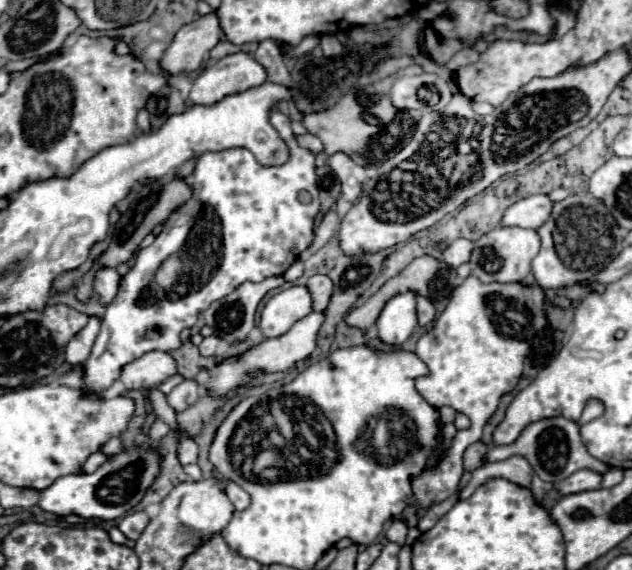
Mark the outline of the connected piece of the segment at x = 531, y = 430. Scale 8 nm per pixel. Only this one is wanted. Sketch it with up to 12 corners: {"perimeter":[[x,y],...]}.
{"perimeter":[[530,423],[514,443],[490,447],[484,461],[524,455],[550,483],[574,471],[608,471],[592,459],[578,423]]}

